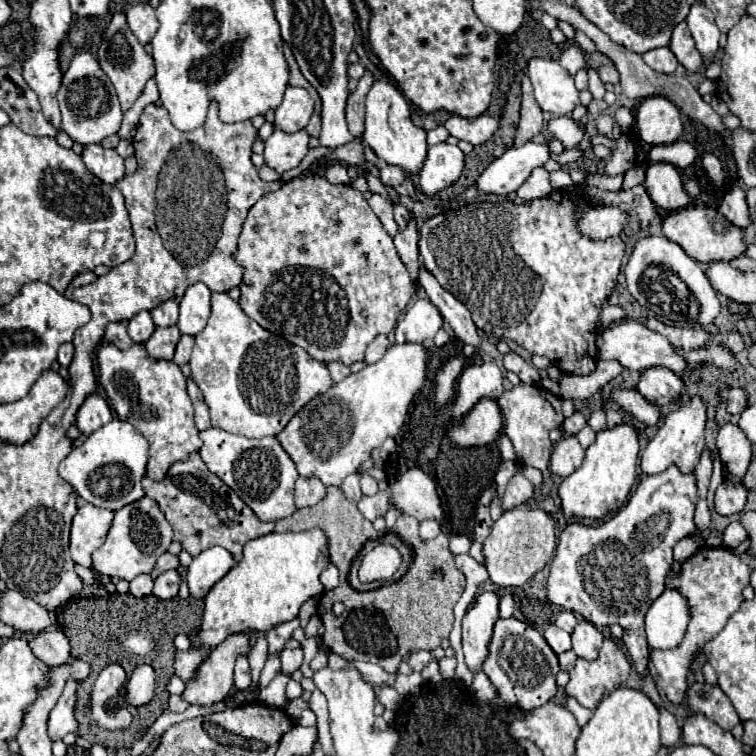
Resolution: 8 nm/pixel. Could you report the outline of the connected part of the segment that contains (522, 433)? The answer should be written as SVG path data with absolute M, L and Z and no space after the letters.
M519 384L513 390L503 392L503 396L497 398L497 404L499 404L501 416L503 416L503 432L513 442L517 460L523 466L535 466L539 470L545 470L549 466L549 456L553 450L553 444L549 440L549 432L563 424L561 398L553 396L551 392L547 392L539 386Z

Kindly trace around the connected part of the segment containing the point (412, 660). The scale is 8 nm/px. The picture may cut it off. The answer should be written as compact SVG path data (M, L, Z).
M427 650L413 652L413 654L407 658L407 664L409 664L415 672L421 672L429 662L431 662L431 652L427 652Z

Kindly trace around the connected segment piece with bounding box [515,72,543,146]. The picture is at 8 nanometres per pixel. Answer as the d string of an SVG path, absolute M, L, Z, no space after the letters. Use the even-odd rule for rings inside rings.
M527 72L523 74L523 80L521 80L521 92L523 92L521 122L517 126L515 146L521 146L521 144L529 142L543 128L543 110L541 110L541 106L537 104L535 96L533 96L533 84L531 84Z

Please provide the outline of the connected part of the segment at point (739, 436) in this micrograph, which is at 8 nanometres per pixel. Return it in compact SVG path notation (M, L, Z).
M727 422L719 430L717 446L719 446L719 454L723 460L723 470L725 470L727 480L741 482L751 462L751 442L747 440L745 432L737 424Z

